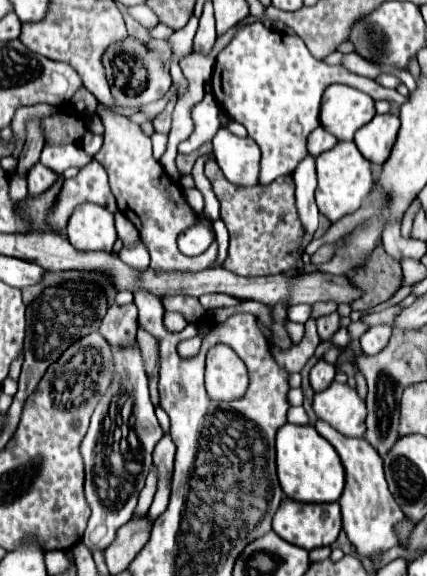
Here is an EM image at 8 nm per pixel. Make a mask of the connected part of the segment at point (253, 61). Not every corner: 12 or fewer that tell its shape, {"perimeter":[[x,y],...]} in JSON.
{"perimeter":[[260,21],[216,57],[218,105],[262,151],[260,185],[294,173],[328,85],[406,101],[314,59]]}

